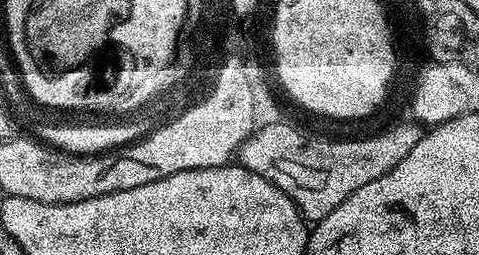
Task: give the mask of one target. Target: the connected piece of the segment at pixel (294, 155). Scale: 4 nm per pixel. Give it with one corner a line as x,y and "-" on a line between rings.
286,123
264,124
242,143
238,162
291,196
301,214
312,224
330,216
330,212
354,196
358,188
370,184
370,180
378,180
378,176
386,176
394,164
406,160
422,133
419,125
403,126
403,129
392,130
377,141
328,146
328,142
308,142
308,136
300,138
300,134
292,134
292,130
284,130
284,127

